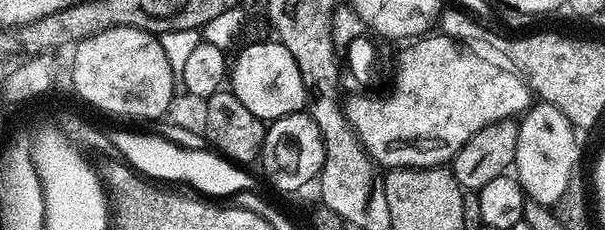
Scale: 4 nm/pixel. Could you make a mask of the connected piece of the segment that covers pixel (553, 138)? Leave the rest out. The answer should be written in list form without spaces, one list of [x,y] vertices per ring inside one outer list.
[[[543,101],[533,102],[519,120],[514,174],[520,181],[528,199],[555,208],[556,202],[566,193],[570,177],[577,174],[576,162],[580,159],[580,143],[576,140],[577,128],[554,105]]]

